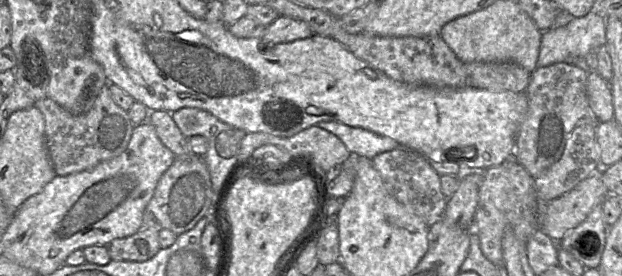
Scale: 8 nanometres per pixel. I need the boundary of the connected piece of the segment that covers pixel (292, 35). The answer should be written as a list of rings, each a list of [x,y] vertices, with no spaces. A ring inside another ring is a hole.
[[[279,16],[267,26],[261,39],[265,45],[274,45],[309,38],[312,35],[313,31],[306,22]]]

